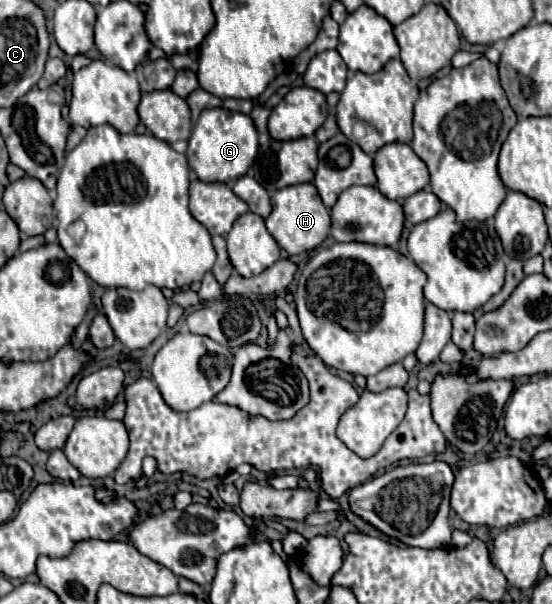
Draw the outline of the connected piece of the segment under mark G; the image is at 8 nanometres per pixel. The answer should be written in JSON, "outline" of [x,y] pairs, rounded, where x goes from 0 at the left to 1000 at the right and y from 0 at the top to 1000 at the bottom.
{"outline":[[[409,179],[370,182],[348,215],[341,238],[341,272],[366,301],[420,305],[435,291],[446,291],[457,265],[467,255],[467,215],[449,189],[420,185]]]}

